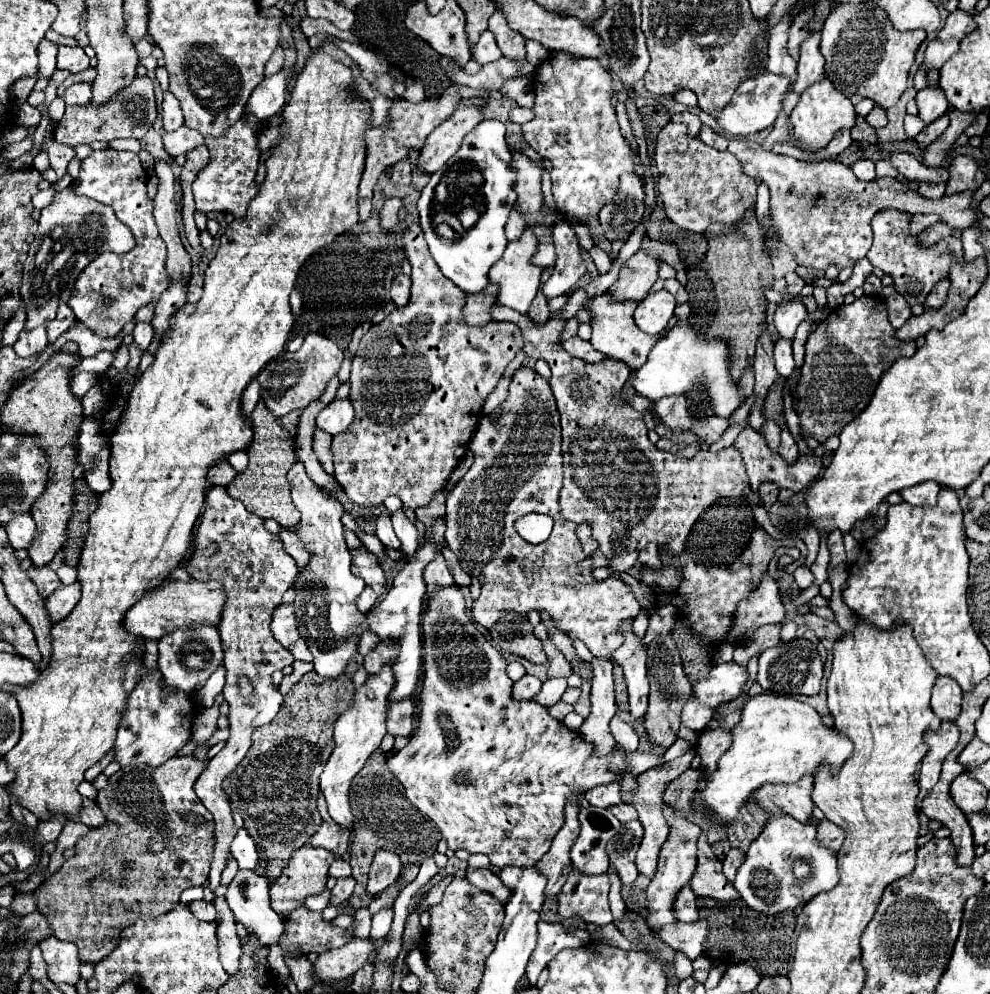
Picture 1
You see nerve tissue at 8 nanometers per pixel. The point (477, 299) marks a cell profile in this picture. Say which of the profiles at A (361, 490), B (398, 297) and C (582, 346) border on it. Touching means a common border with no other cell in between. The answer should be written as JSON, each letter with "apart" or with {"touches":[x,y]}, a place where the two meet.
{"A":{"touches":[464,319]},"B":"apart","C":"apart"}

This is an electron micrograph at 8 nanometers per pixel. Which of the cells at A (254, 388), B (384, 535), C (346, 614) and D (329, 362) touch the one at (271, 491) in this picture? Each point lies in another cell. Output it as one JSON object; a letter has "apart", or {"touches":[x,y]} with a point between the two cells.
{"A":{"touches":[254,408]},"B":"apart","C":{"touches":[291,494]},"D":{"touches":[275,414]}}

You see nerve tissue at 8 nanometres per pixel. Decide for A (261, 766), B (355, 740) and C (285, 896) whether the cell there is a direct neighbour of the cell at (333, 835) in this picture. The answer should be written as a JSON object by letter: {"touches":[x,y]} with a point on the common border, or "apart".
{"A":{"touches":[320,823]},"B":{"touches":[334,819]},"C":{"touches":[321,847]}}

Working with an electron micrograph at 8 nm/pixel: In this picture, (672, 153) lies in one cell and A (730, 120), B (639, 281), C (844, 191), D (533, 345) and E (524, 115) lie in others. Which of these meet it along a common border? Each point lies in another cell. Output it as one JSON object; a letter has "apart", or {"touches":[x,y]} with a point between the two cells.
{"A":"apart","B":"apart","C":{"touches":[732,154]},"D":{"touches":[655,178]},"E":"apart"}

